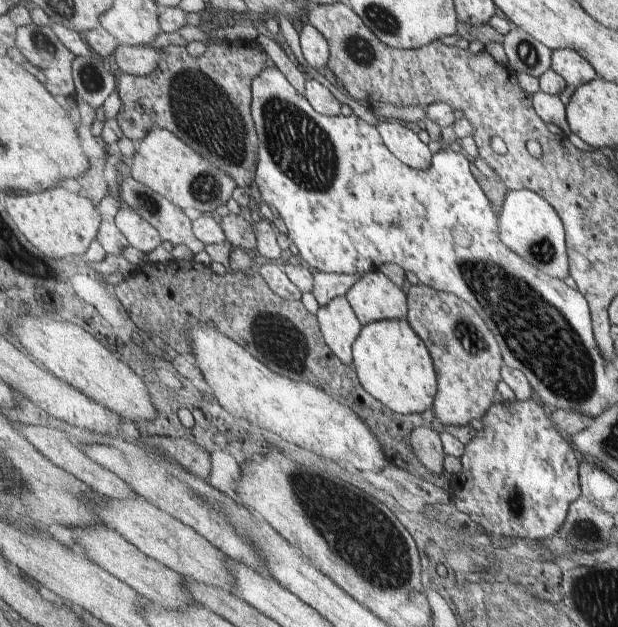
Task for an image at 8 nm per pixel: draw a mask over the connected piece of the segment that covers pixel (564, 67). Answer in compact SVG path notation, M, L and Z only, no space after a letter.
M560 48L554 50L551 68L561 75L568 84L580 87L599 78L589 59L584 59L581 53L573 49Z

